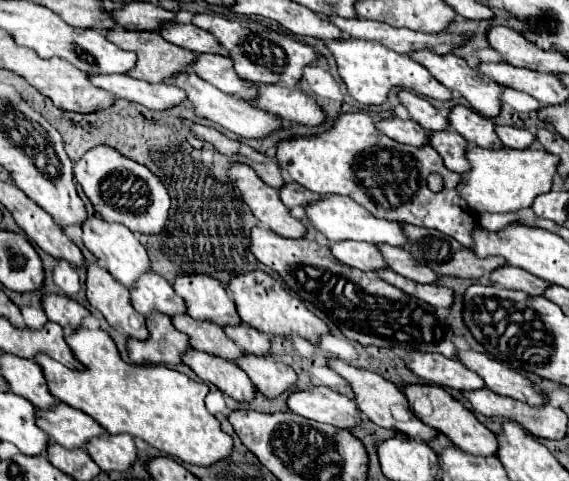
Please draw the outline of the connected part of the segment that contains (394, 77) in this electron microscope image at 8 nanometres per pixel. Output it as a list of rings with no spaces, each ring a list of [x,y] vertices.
[[[331,40],[327,42],[327,48],[333,52],[337,66],[339,66],[339,74],[343,78],[343,82],[347,84],[347,92],[351,98],[355,98],[361,104],[371,104],[371,106],[381,106],[387,96],[389,90],[393,88],[403,88],[403,90],[411,90],[417,94],[423,94],[427,98],[433,100],[451,100],[453,92],[449,88],[445,88],[443,84],[439,84],[429,72],[427,68],[423,68],[419,62],[415,62],[409,56],[397,54],[389,48],[385,48],[383,44],[377,42],[363,42],[363,40]]]

